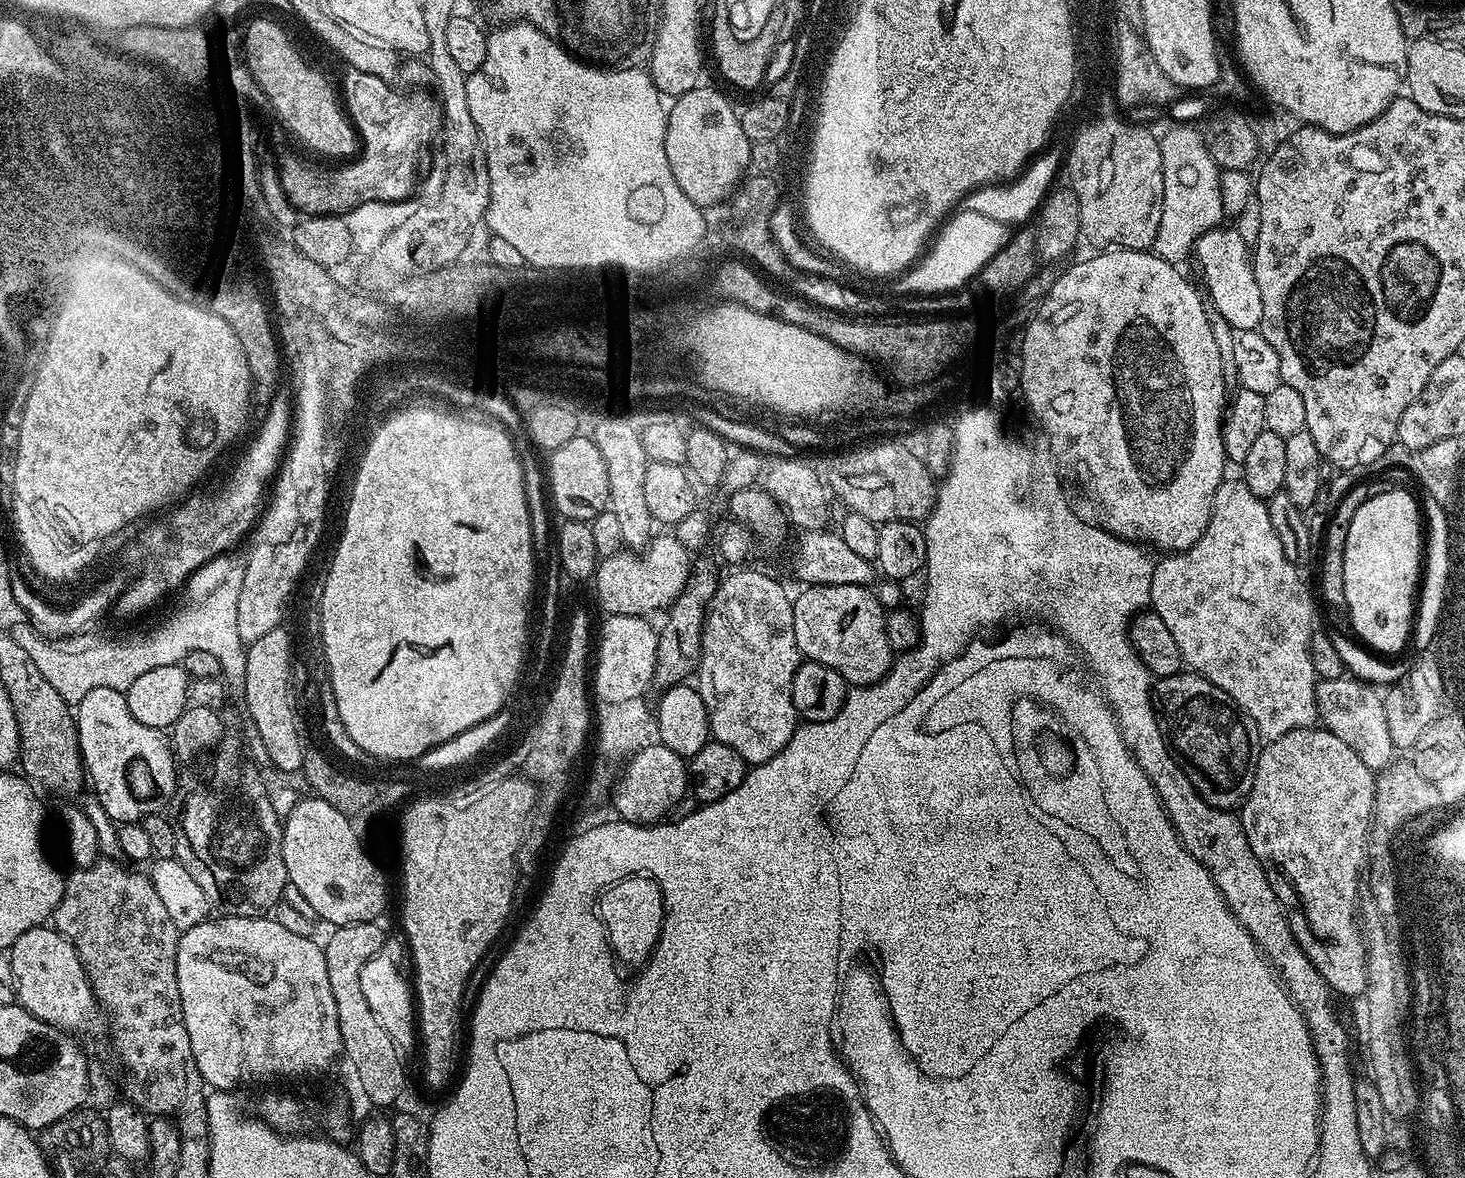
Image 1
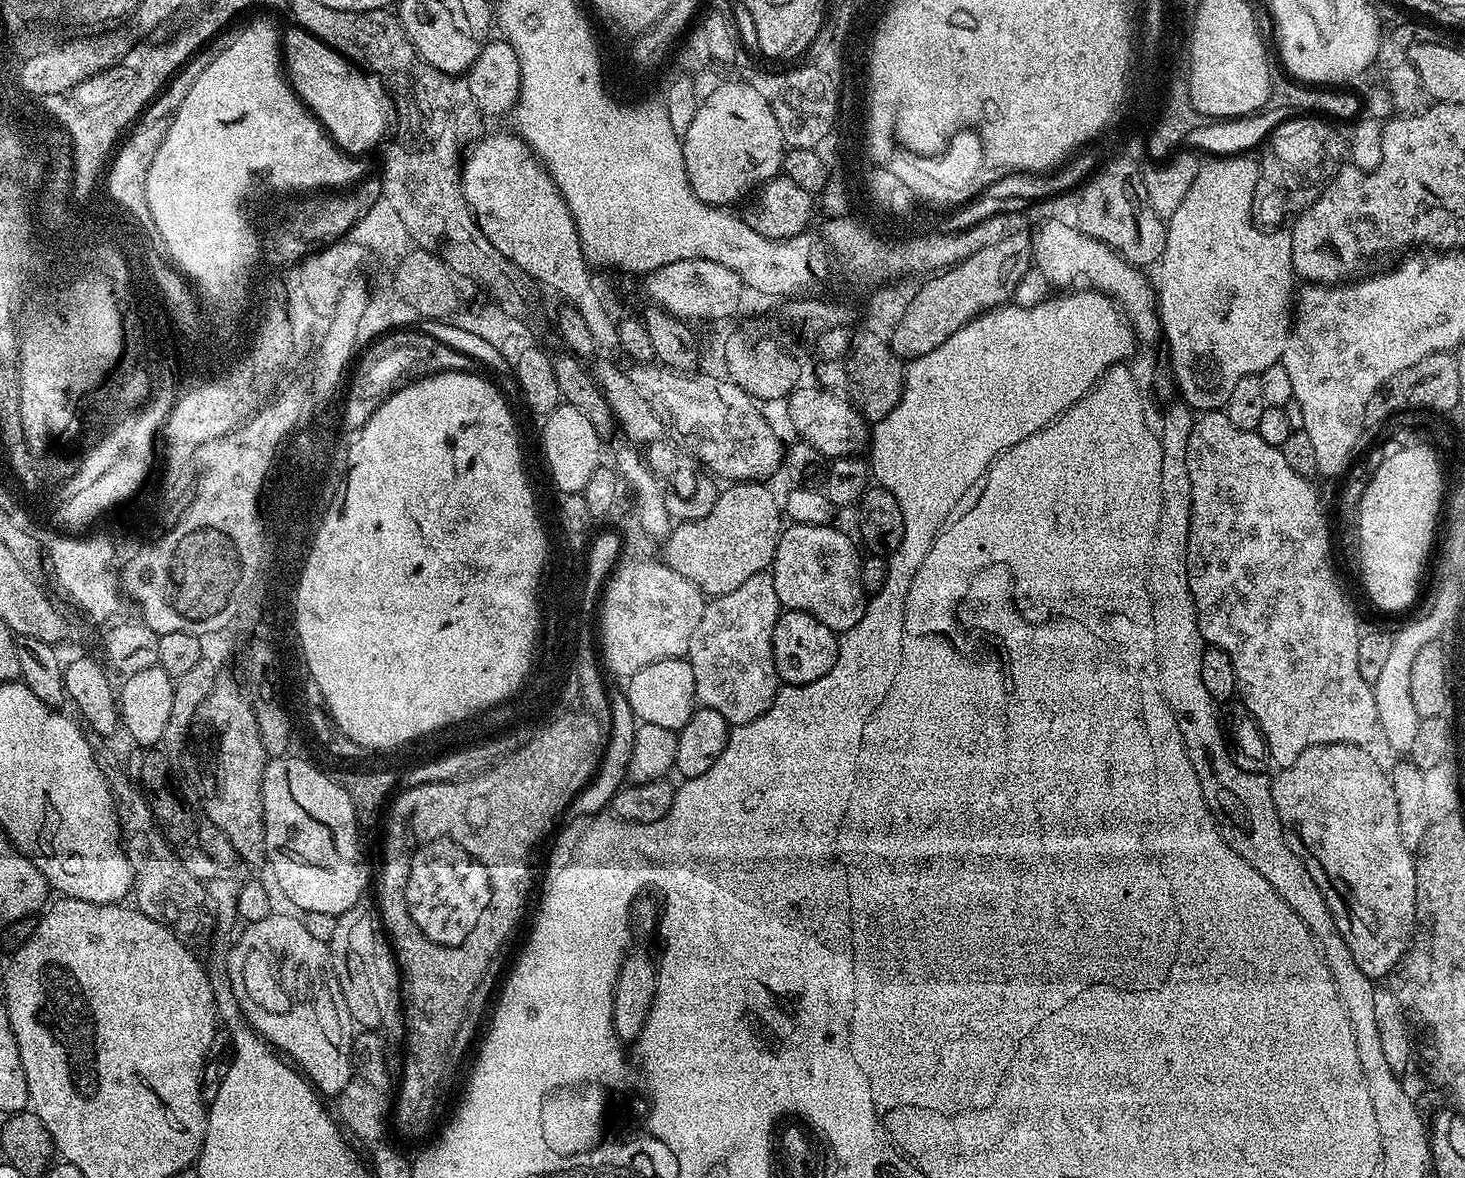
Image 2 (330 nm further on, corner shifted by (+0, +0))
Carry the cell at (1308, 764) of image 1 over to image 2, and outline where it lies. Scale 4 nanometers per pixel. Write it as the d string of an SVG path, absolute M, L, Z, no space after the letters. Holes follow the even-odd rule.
M1358 744L1310 746L1306 750L1302 750L1302 754L1298 758L1298 762L1294 762L1294 766L1281 768L1275 773L1277 776L1274 776L1272 780L1272 797L1276 803L1278 818L1286 842L1290 846L1290 850L1294 850L1294 854L1298 854L1298 858L1302 858L1306 870L1310 870L1310 878L1314 878L1318 890L1322 890L1322 898L1326 898L1326 906L1334 918L1334 926L1338 926L1338 934L1342 934L1346 946L1350 946L1350 954L1354 954L1354 962L1358 962L1362 974L1366 974L1373 982L1380 982L1383 981L1380 979L1383 976L1385 979L1395 968L1396 963L1408 953L1408 945L1412 943L1416 930L1416 860L1413 853L1402 842L1401 835L1398 834L1398 798L1394 794L1392 777L1387 771L1383 772L1380 769L1379 762L1367 752L1368 750L1367 747Z

